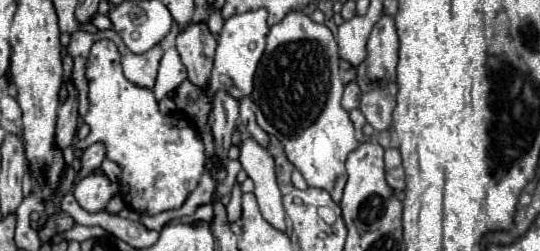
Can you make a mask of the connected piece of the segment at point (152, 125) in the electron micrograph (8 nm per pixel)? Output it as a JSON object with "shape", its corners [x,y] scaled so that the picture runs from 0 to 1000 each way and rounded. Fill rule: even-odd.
{"shape":[[[191,155],[191,163],[180,163],[180,171],[172,179],[169,219],[165,219],[165,243],[161,243],[161,315],[165,315],[165,402],[169,402],[169,426],[165,426],[165,450],[161,450],[154,474],[157,474],[157,490],[169,506],[169,530],[165,530],[154,562],[143,562],[143,586],[146,586],[146,594],[161,594],[165,578],[172,578],[172,570],[180,570],[180,562],[194,570],[194,586],[198,586],[198,633],[220,649],[224,673],[228,673],[228,705],[224,705],[224,729],[220,729],[220,737],[224,737],[224,777],[228,777],[231,809],[243,817],[257,857],[291,857],[291,849],[302,849],[302,841],[313,841],[313,833],[331,833],[331,825],[343,809],[346,777],[365,745],[365,729],[369,729],[369,713],[372,713],[372,697],[376,697],[376,681],[380,681],[380,633],[383,633],[383,618],[380,618],[380,578],[376,578],[369,530],[350,498],[350,482],[346,482],[343,466],[335,466],[335,458],[328,458],[328,466],[324,466],[324,458],[302,458],[302,450],[294,442],[294,418],[291,418],[291,394],[287,394],[283,363],[243,331],[243,323],[228,299],[228,275],[224,275],[224,219],[220,219],[220,203],[217,203],[217,187],[213,187],[209,163]]]}

